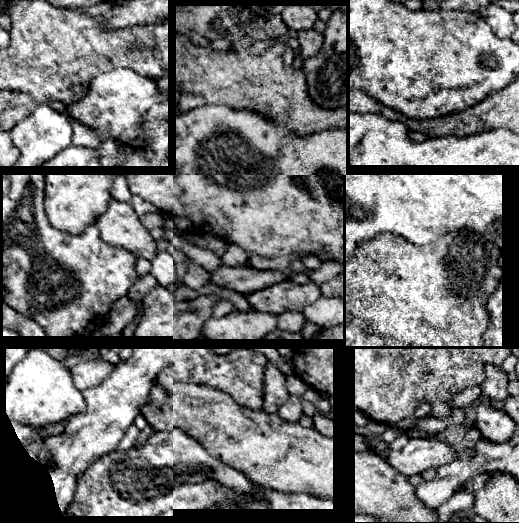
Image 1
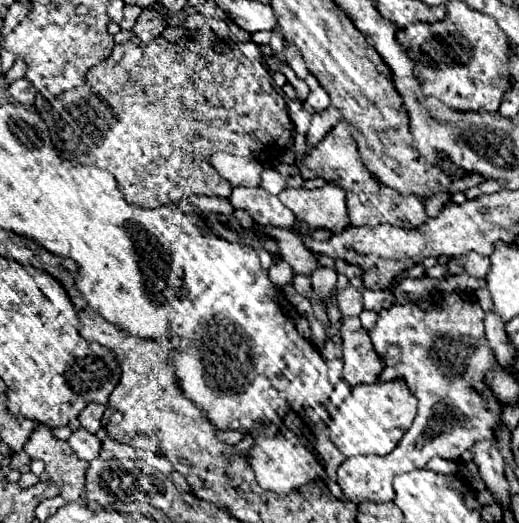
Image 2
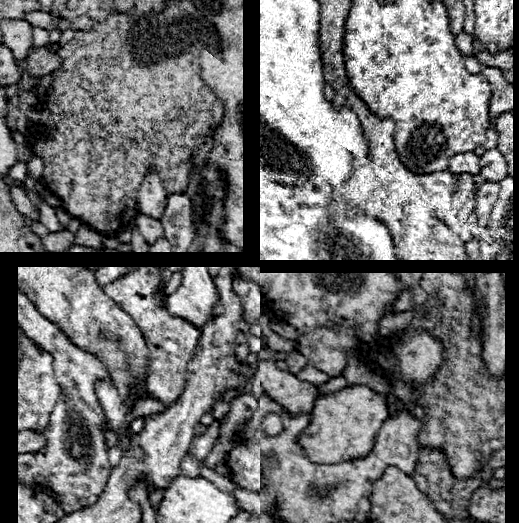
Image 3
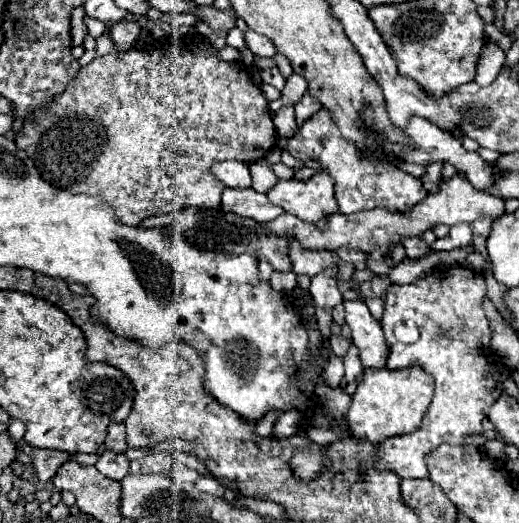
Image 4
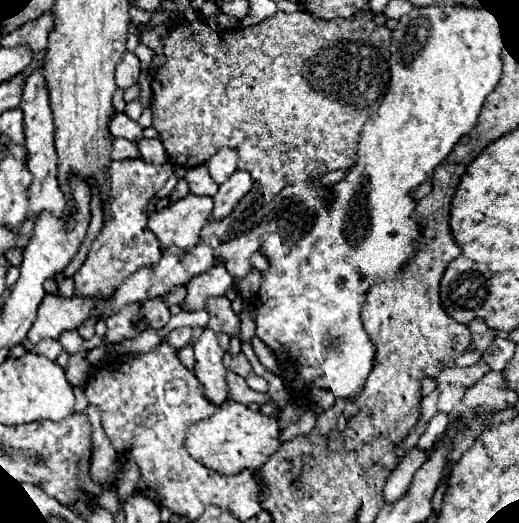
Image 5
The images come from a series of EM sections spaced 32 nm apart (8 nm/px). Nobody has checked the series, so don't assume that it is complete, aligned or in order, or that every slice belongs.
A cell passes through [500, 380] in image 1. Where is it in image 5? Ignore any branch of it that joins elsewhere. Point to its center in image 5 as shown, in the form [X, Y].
[236, 7]

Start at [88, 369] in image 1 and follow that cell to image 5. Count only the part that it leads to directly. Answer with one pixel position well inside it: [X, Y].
[48, 349]

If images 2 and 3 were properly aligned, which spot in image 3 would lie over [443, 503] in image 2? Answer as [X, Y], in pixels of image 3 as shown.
[398, 521]

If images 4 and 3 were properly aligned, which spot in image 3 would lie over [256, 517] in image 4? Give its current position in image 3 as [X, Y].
[485, 316]

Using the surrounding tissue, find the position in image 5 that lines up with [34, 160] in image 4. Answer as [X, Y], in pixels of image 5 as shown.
[387, 60]

